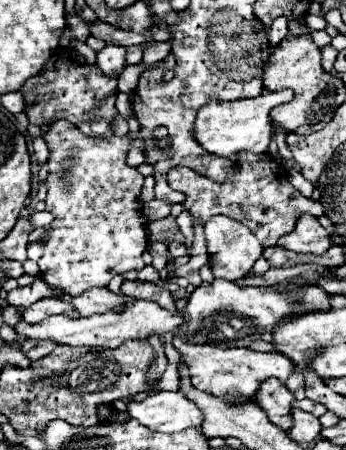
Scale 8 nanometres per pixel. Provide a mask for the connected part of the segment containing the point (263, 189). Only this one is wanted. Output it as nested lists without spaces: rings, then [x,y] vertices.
[[[239,152],[233,162],[237,166],[237,174],[233,174],[223,184],[217,184],[207,176],[193,172],[191,168],[177,166],[169,170],[169,186],[185,194],[183,208],[193,216],[193,220],[205,224],[211,216],[223,214],[241,224],[247,224],[263,246],[275,246],[281,236],[293,232],[301,214],[323,216],[321,202],[313,202],[311,198],[301,196],[299,190],[289,184],[285,166],[279,164],[277,158],[273,158],[269,152],[263,152],[261,156],[253,152]]]

